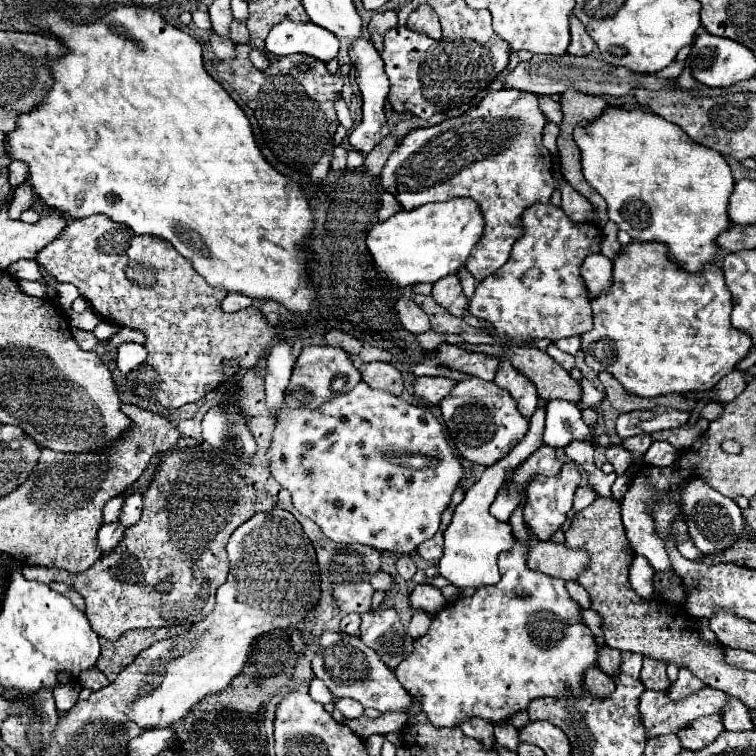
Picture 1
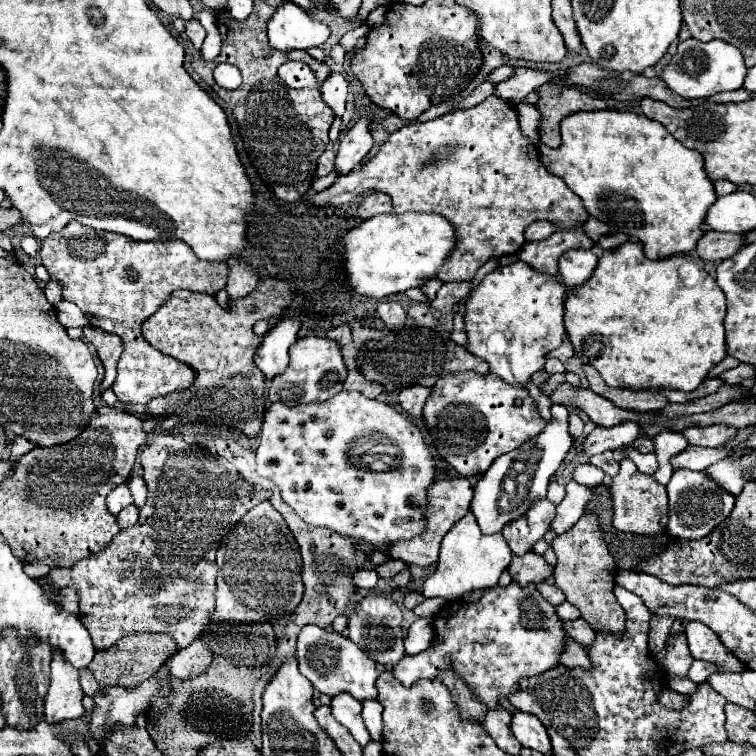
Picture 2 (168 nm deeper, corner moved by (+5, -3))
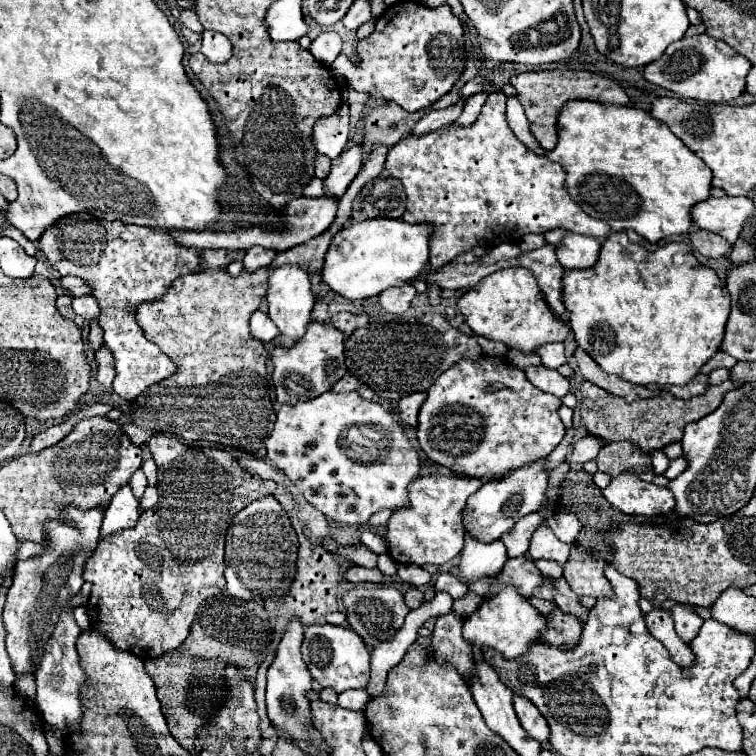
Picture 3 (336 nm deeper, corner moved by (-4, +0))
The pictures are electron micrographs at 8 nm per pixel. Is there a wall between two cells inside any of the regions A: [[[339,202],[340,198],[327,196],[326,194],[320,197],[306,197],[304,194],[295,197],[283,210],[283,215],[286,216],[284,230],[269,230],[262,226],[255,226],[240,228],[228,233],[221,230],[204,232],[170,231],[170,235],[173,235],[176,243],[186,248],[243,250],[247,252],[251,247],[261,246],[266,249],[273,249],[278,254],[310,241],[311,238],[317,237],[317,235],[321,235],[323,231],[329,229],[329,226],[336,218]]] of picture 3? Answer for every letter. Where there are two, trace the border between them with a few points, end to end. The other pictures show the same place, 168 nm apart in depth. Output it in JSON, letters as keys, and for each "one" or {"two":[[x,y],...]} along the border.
{"A":"one"}

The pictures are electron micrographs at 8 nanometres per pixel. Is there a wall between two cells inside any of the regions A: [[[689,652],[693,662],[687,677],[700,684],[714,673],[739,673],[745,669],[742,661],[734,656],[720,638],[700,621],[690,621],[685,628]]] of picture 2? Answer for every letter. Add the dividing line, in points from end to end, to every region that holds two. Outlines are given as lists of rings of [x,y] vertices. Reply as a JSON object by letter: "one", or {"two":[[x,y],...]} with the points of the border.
{"A":{"two":[[693,659],[699,658],[710,661],[715,666],[717,672]]}}

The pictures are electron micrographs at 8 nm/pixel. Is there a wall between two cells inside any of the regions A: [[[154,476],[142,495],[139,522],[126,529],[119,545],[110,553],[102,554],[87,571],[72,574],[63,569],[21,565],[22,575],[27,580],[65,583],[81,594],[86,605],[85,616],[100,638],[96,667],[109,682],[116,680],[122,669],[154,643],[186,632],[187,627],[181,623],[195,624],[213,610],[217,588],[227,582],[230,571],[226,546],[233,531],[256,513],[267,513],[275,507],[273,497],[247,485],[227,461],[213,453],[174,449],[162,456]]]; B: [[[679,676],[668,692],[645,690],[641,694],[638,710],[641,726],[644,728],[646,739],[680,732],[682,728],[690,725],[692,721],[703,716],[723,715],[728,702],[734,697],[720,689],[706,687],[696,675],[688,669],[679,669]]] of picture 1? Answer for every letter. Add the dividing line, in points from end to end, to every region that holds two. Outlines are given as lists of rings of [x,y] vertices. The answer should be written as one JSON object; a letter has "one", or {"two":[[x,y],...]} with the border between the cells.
{"A":{"two":[[180,625],[130,629],[114,639],[100,638]]},"B":{"two":[[705,687],[703,686],[693,695],[676,702],[667,695],[668,692]]}}

